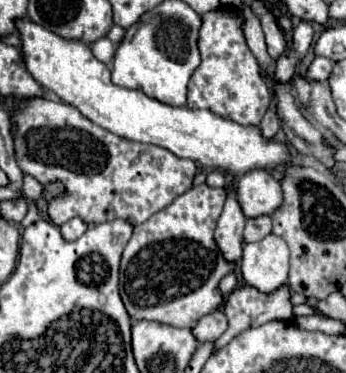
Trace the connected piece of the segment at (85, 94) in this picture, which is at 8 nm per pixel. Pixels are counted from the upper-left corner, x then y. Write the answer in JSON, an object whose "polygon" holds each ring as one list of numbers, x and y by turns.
{"polygon":[[31,19,17,21,17,31,23,39,21,53,27,71,63,103,77,107,87,119,119,137,163,147,181,159,199,161,209,169,231,171,237,177,251,169,273,169,275,165,289,161,287,147,273,139,263,139,259,127,243,127,211,111,173,107,143,91,113,85,107,65,95,59,91,47,83,41,63,39,57,33,35,25]]}

